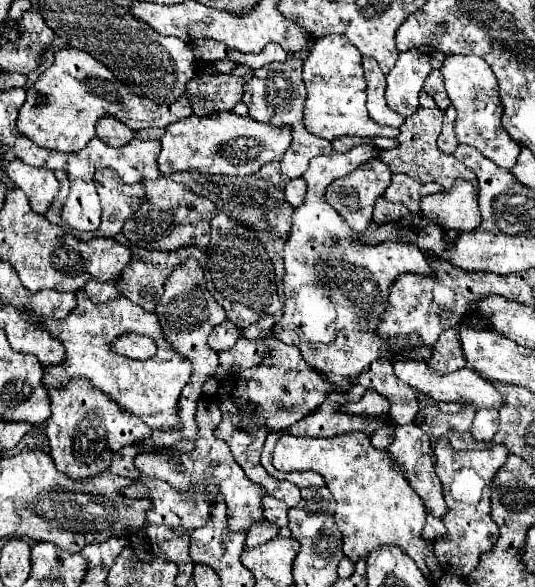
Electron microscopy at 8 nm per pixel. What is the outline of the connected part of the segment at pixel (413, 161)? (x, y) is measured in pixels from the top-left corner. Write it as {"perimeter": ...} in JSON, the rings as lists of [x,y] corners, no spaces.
{"perimeter":[[[421,92],[419,108],[399,128],[401,130],[401,134],[397,136],[399,146],[395,146],[391,150],[379,152],[379,160],[385,162],[393,174],[403,172],[403,174],[411,176],[413,180],[417,180],[421,184],[437,182],[437,184],[443,186],[443,190],[449,190],[449,186],[453,186],[453,182],[457,182],[457,180],[467,180],[467,182],[473,182],[473,186],[479,186],[475,174],[469,168],[465,168],[465,164],[461,164],[459,160],[455,160],[449,154],[443,154],[437,148],[435,142],[437,142],[437,136],[441,132],[441,118],[443,118],[443,112],[437,108],[437,104],[433,102],[433,98],[427,96],[425,92]]]}

